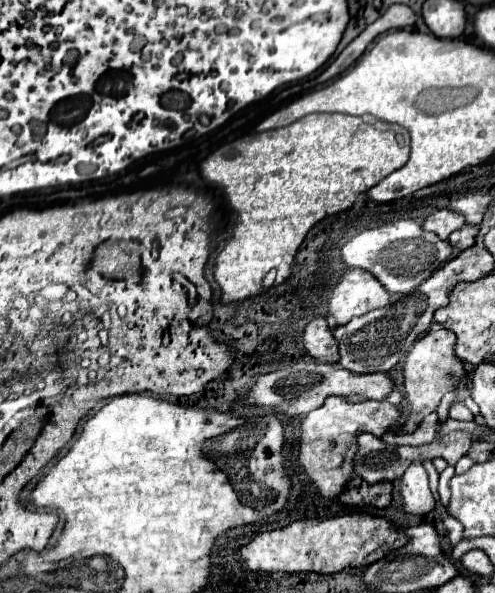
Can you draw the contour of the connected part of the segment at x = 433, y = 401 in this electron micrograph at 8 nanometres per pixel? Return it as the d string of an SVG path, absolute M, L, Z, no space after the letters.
M434 327L416 339L416 345L410 349L404 363L404 393L406 393L410 415L408 415L408 423L398 433L414 431L418 427L416 421L418 419L424 421L426 415L434 413L440 405L440 399L446 393L470 385L472 369L468 369L468 365L464 365L464 361L456 357L454 345L456 345L456 335L442 327Z

